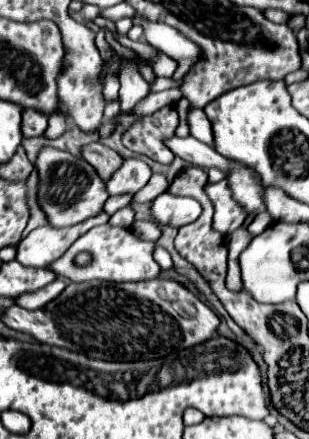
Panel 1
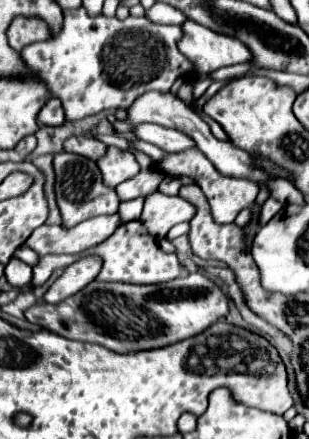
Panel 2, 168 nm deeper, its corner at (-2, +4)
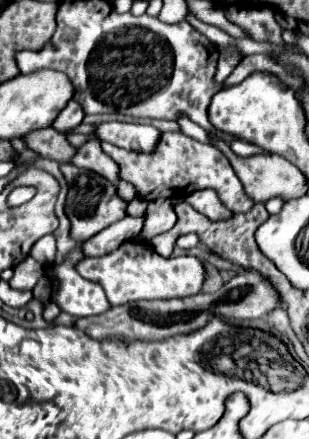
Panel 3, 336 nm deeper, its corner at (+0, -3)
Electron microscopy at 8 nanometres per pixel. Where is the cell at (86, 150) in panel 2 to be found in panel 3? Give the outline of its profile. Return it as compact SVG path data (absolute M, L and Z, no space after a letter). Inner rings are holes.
M42 128L24 136L28 148L36 150L44 158L52 158L56 162L70 162L76 154L76 148L66 140L64 134L56 132L54 128Z

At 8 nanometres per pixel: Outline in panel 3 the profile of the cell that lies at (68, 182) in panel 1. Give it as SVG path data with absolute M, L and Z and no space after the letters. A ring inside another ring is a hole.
M60 164L60 172L68 182L68 196L66 196L66 216L70 218L70 236L80 244L100 232L102 228L110 226L112 222L126 216L126 202L116 194L116 186L110 184L96 172L76 168L74 164Z

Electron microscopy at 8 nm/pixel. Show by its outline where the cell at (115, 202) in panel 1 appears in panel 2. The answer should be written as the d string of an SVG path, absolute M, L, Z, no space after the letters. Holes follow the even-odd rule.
M140 171L138 175L122 181L116 187L116 193L120 197L120 201L128 201L128 199L136 199L136 197L146 197L150 193L154 193L160 185L164 177L160 173L154 171Z

